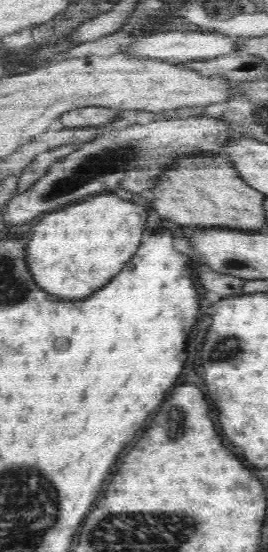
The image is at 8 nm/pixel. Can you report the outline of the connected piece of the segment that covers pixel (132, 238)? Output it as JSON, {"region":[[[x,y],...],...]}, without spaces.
{"region":[[[113,192],[97,193],[75,201],[71,206],[55,209],[45,216],[34,226],[32,238],[27,242],[27,256],[31,258],[31,274],[39,278],[39,286],[43,290],[51,290],[51,294],[59,294],[59,298],[85,298],[87,294],[93,294],[91,290],[99,290],[111,282],[113,276],[121,272],[121,268],[135,256],[141,241],[147,214],[149,210],[145,206],[139,206],[135,202],[121,200]]]}

